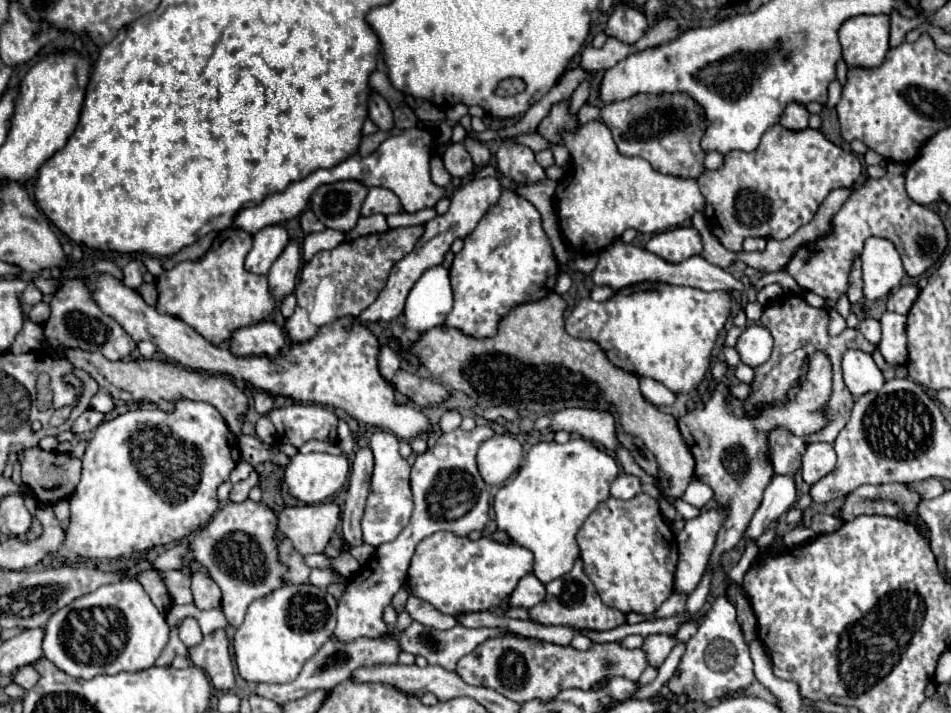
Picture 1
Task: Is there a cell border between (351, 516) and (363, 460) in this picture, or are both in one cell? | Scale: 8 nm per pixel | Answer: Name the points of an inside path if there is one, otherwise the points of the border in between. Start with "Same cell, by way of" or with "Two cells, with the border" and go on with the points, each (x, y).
Same cell, by way of (356, 489)

